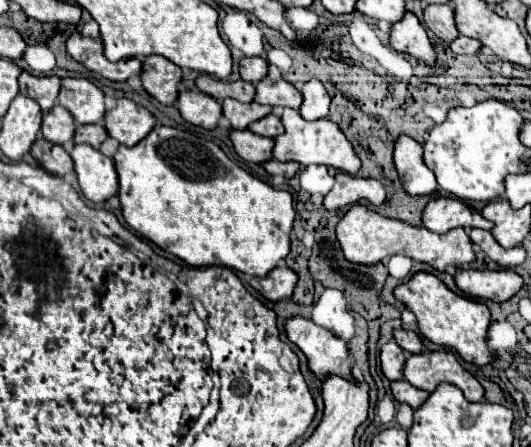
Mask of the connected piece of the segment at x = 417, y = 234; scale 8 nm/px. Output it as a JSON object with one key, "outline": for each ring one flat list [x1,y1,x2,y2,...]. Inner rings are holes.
{"outline":[[353,205,347,211,347,215,337,225,337,239,349,261,365,263,365,265,379,263,381,259,397,255,397,253,411,257,413,261,427,263,437,271,445,271,449,265,463,265,463,263,475,261,473,241,469,239,465,229,457,227,449,233,439,235,439,233,429,231,427,227,415,227,399,219,383,217,365,205]]}

